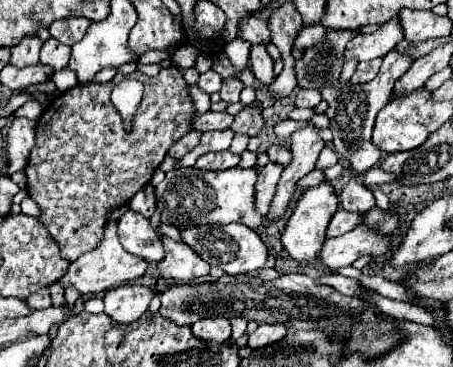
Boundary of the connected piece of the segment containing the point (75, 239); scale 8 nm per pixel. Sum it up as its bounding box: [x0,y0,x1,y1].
[25,66,195,262]

